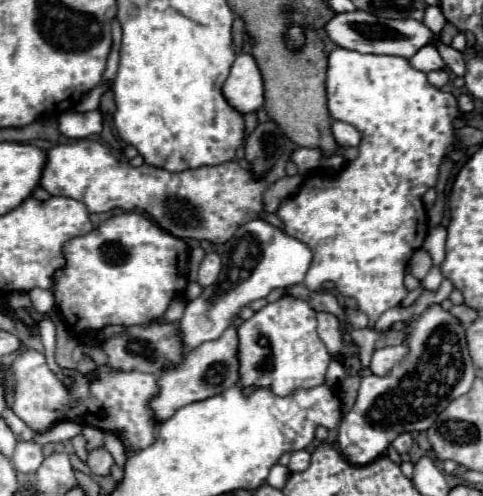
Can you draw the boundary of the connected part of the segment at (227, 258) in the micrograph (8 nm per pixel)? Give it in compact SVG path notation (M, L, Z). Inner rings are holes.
M251 219L249 223L241 225L223 245L221 259L223 271L219 281L209 289L203 289L201 297L189 301L185 315L179 321L185 341L185 353L209 339L217 339L229 325L235 323L237 313L249 301L267 297L273 289L287 289L303 283L313 255L303 241L283 233L279 227L263 219Z

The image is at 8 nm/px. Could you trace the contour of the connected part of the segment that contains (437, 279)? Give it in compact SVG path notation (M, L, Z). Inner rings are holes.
M431 267L431 271L429 271L429 273L425 275L425 279L421 281L421 285L423 285L423 289L427 289L427 291L437 291L439 285L441 285L441 281L443 281L443 275L441 275L439 267Z

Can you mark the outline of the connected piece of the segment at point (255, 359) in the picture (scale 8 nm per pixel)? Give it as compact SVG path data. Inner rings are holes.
M291 295L275 303L267 303L251 319L239 327L239 385L249 391L257 385L269 385L273 393L285 397L299 387L313 387L325 381L331 355L317 337L317 313L303 301Z

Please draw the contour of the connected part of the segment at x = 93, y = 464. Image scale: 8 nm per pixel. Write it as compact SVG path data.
M105 447L93 449L93 451L89 453L89 457L87 457L87 465L89 465L89 469L91 469L93 475L109 475L113 463L115 463L115 461L113 461L111 453L109 453Z

